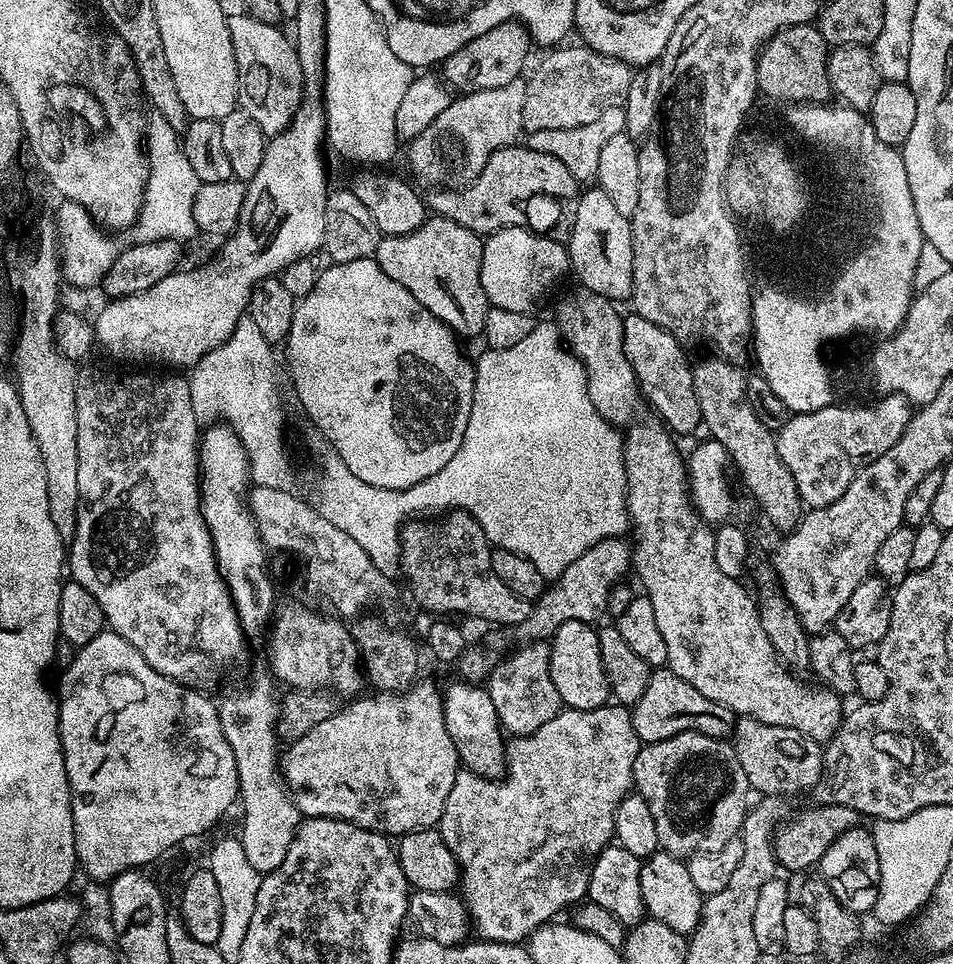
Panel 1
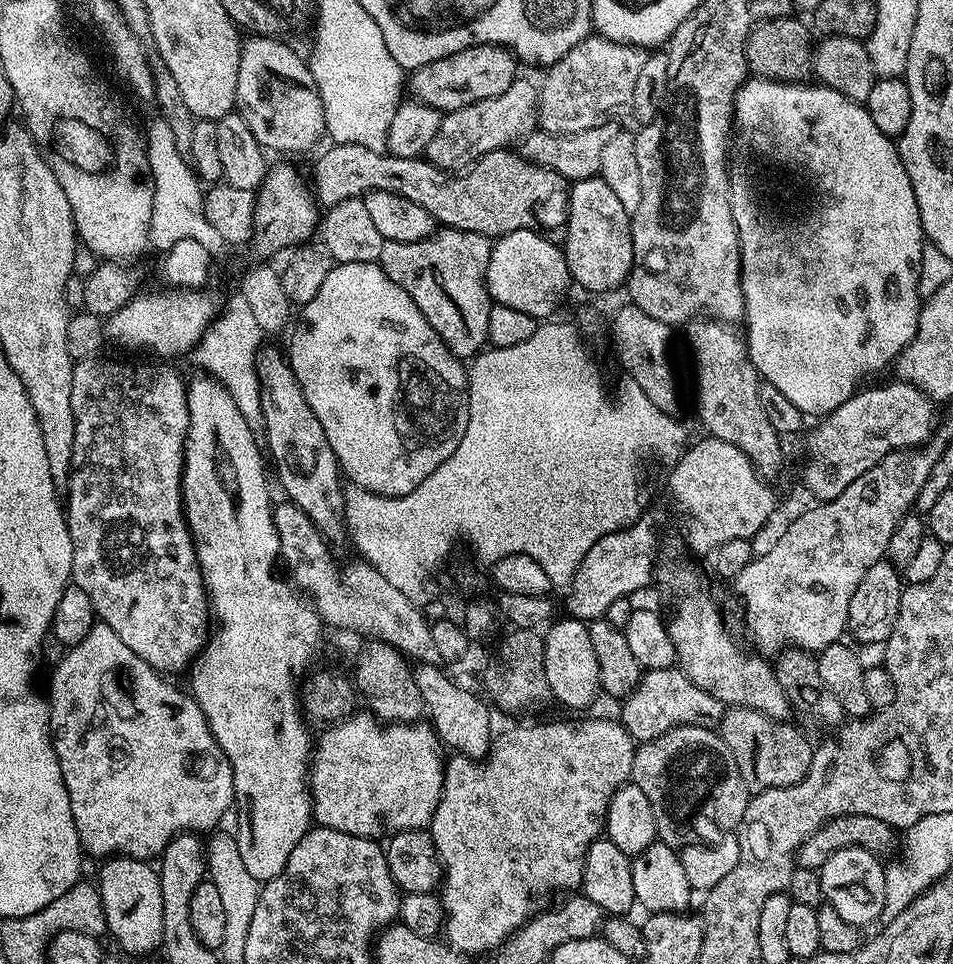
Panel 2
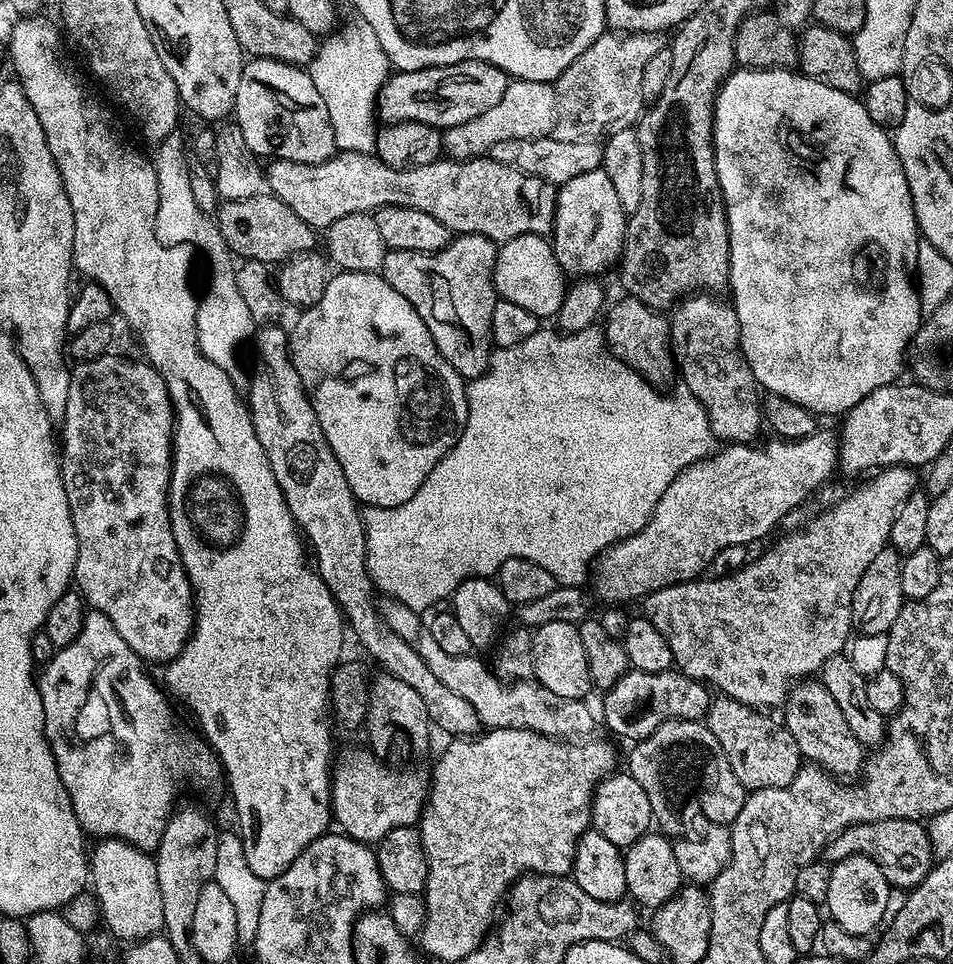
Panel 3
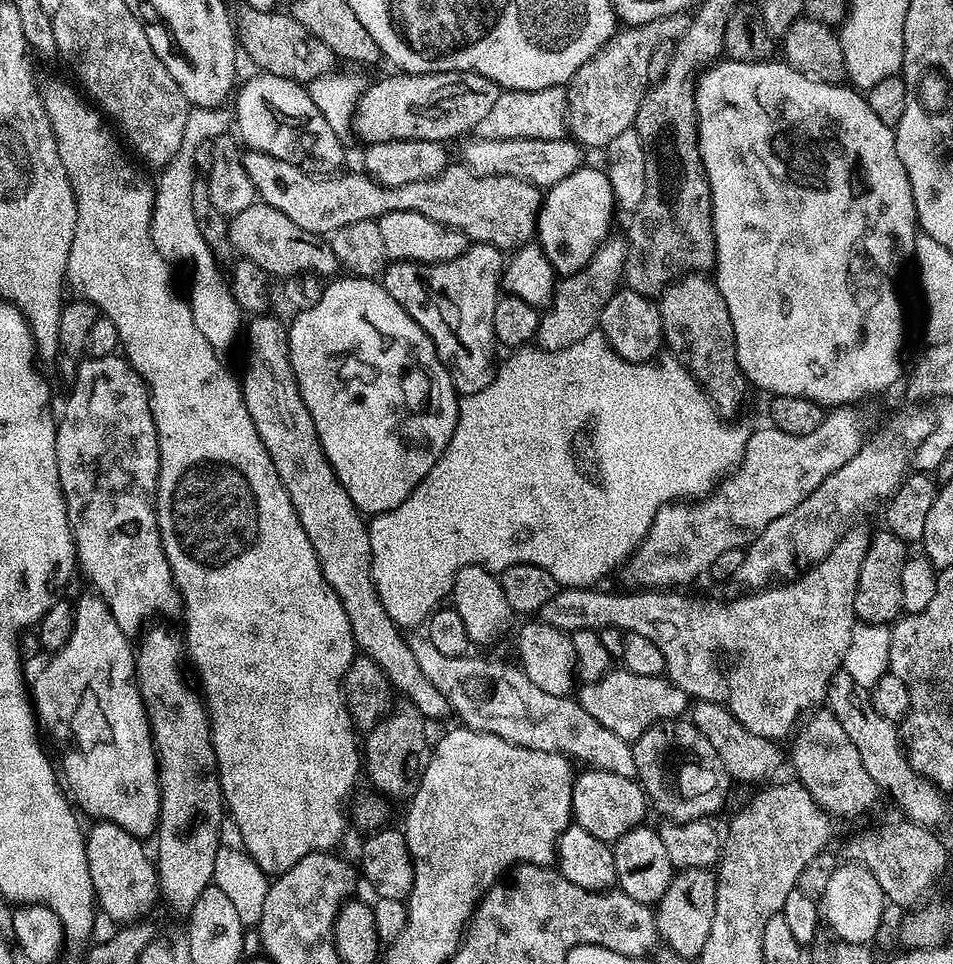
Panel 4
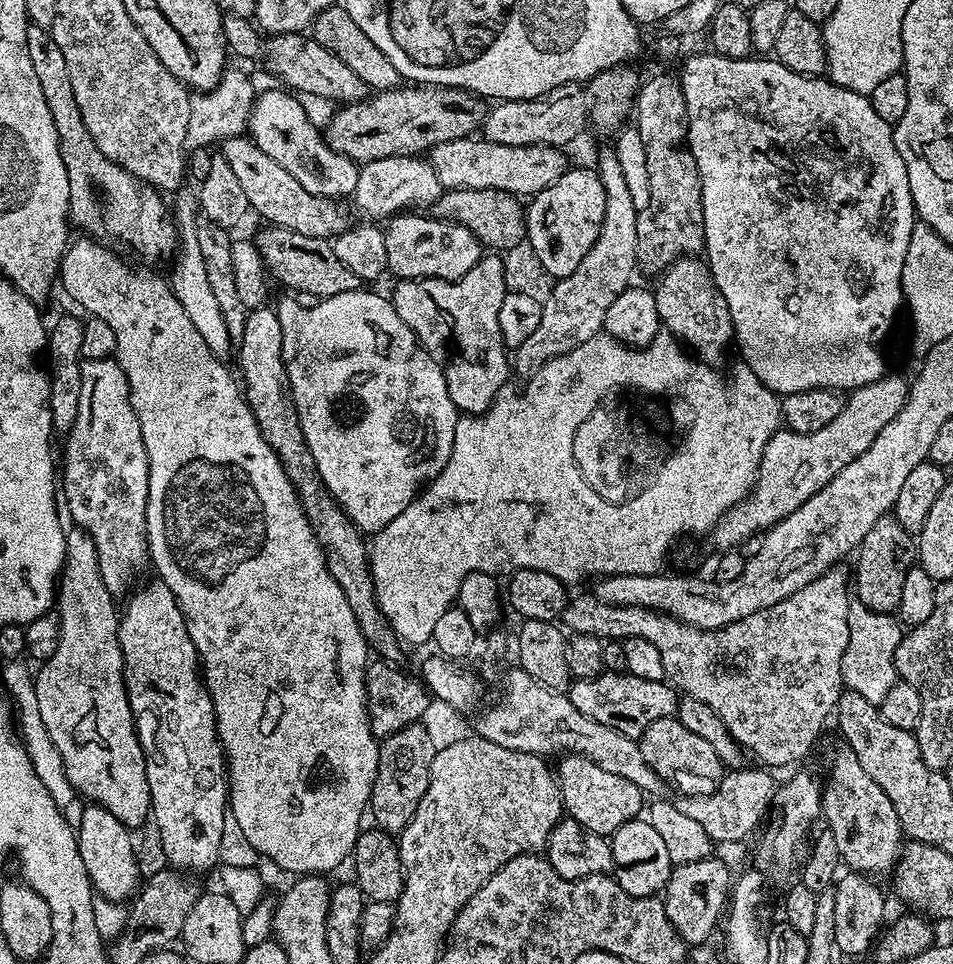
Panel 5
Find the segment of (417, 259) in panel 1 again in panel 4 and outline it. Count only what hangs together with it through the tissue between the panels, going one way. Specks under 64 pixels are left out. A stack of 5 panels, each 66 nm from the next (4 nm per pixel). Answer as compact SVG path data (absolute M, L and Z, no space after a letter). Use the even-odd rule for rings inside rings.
M472 242L461 256L450 262L419 264L393 260L382 273L382 283L390 298L394 298L434 342L438 358L448 367L460 396L478 394L493 378L498 351L494 306L502 295L505 263L505 253L495 244Z

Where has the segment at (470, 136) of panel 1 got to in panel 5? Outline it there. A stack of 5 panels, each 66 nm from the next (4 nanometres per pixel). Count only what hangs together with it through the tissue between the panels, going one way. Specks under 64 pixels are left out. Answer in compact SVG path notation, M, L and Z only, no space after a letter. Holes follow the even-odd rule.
M579 83L563 84L529 100L502 100L487 109L482 132L487 139L506 146L548 144L563 149L589 123L588 98Z

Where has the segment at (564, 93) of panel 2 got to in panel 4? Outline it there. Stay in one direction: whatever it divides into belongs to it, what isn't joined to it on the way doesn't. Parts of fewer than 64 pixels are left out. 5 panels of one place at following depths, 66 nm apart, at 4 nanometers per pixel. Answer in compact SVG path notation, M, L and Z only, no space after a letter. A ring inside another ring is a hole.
M675 12L666 14L654 22L621 27L615 35L609 38L600 47L598 54L594 54L588 59L566 85L568 89L568 132L571 139L585 149L600 148L600 150L604 150L607 149L610 142L614 142L614 138L618 138L618 134L622 134L622 130L633 127L638 114L638 106L642 106L644 95L650 87L647 76L650 54L663 41L680 40L682 34L686 34L686 30L690 30L691 22L692 16L688 12Z

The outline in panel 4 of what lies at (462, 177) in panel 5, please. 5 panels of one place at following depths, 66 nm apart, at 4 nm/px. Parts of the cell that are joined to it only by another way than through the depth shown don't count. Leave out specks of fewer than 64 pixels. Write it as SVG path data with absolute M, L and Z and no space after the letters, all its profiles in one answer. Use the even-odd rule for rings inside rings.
M506 138L505 140L473 140L464 148L462 163L479 176L509 176L536 185L541 190L553 188L562 178L570 178L585 163L585 149L571 138L539 140L538 138Z

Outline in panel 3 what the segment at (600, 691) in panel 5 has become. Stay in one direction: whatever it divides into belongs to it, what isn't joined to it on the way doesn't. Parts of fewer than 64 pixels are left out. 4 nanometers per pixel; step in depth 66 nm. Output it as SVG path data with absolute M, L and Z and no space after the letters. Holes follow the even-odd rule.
M630 670L618 678L618 682L614 682L614 686L607 689L603 696L604 720L609 730L616 736L625 736L628 742L644 740L667 720L703 721L707 717L710 703L709 689L679 670L658 674Z

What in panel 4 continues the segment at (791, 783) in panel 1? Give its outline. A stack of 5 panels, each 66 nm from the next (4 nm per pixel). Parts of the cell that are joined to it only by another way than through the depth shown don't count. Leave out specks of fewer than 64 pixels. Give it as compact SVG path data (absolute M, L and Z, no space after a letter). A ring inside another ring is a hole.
M696 700L690 708L690 719L694 727L708 739L710 746L714 746L718 758L722 758L722 766L733 781L745 780L748 784L756 784L759 780L774 775L783 760L785 763L785 753L784 756L780 753L781 745L777 741L750 734L750 730L743 728L722 704Z

